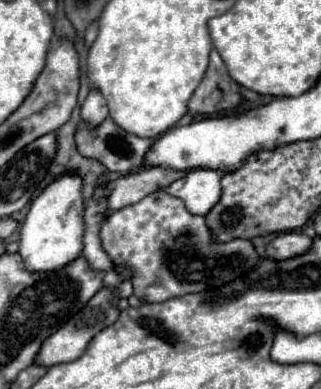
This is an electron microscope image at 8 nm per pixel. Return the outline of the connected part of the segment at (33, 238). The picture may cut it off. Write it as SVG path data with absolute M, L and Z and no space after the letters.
M67 170L53 178L53 182L31 202L31 210L21 226L19 254L27 270L35 272L53 272L75 260L83 250L83 178Z

